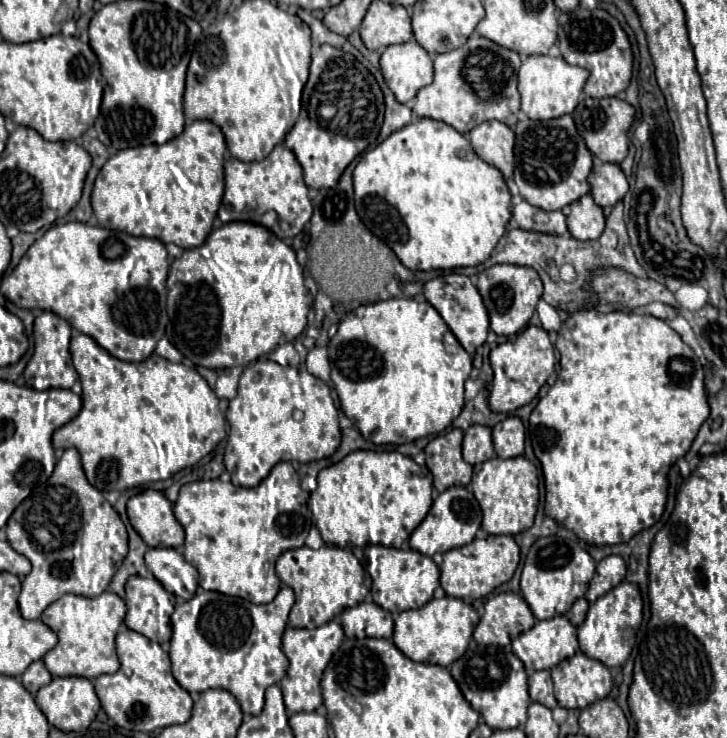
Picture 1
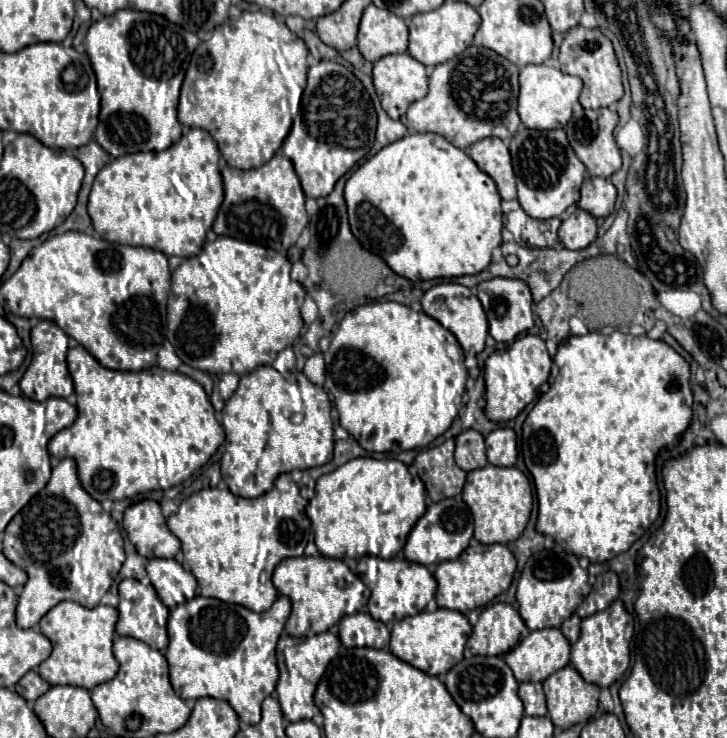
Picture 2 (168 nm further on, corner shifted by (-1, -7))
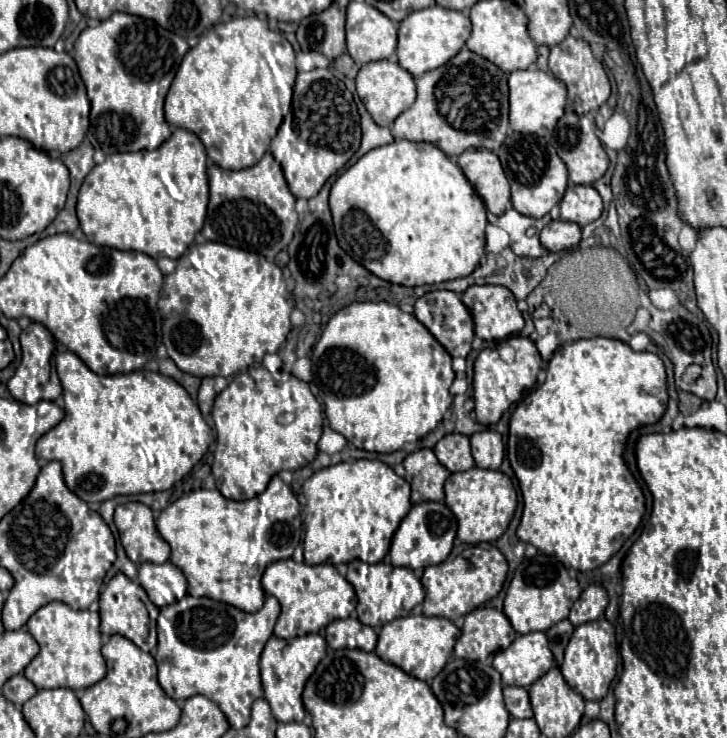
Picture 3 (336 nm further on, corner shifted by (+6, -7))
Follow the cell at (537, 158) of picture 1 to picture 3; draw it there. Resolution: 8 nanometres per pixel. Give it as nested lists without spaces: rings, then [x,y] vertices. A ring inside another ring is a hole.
[[[509,133],[505,143],[499,147],[497,157],[511,183],[511,203],[519,213],[539,219],[547,215],[565,195],[567,181],[569,181],[565,163],[557,157],[555,149],[545,139],[537,135]]]

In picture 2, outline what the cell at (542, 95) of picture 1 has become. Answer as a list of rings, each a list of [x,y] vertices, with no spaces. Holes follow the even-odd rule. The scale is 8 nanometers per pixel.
[[[526,65],[520,69],[520,95],[518,95],[518,113],[522,123],[528,129],[558,129],[564,127],[570,117],[572,109],[578,103],[582,91],[580,77],[562,73],[560,69],[548,65]]]

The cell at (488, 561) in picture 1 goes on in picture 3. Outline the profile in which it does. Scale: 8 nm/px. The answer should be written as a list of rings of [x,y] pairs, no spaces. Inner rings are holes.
[[[455,539],[449,557],[441,565],[427,567],[421,577],[421,583],[427,593],[423,601],[423,613],[455,621],[477,609],[481,603],[493,599],[501,591],[505,577],[507,577],[507,561],[505,555],[495,545],[489,543],[469,545]]]

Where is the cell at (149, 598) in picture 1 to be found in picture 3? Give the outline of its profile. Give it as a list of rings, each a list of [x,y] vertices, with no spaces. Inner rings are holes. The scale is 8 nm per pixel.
[[[117,573],[109,583],[107,589],[99,597],[99,615],[101,615],[101,633],[103,635],[123,635],[131,639],[139,649],[151,651],[157,645],[157,615],[159,609],[149,601],[145,589],[135,583],[133,579]]]

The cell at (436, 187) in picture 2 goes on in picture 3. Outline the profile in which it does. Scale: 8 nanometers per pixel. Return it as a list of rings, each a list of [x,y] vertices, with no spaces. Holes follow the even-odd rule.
[[[393,141],[371,149],[337,177],[329,207],[339,247],[389,283],[417,287],[461,279],[485,255],[487,209],[461,169],[431,143]]]

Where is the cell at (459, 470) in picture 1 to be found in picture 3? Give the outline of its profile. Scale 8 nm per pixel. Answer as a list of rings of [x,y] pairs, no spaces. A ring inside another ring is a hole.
[[[419,449],[405,457],[405,481],[411,485],[411,503],[443,501],[443,483],[449,471],[437,461],[433,449]]]

